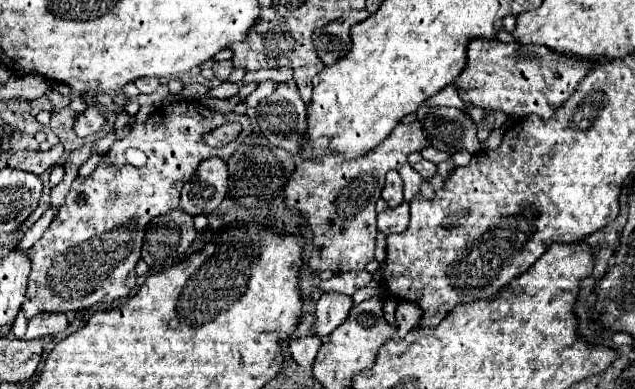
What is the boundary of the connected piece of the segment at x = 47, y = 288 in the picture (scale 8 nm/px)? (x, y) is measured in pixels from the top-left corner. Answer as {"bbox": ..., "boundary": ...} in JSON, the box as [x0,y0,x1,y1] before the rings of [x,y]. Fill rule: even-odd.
{"bbox":[25,101,251,317],"boundary":[[[183,101],[183,103],[173,103],[167,107],[157,107],[149,115],[149,119],[135,125],[133,131],[123,141],[115,141],[113,147],[109,149],[107,157],[95,167],[95,171],[89,177],[77,177],[73,181],[73,185],[65,197],[65,203],[61,205],[53,223],[47,227],[43,237],[27,251],[31,255],[31,279],[29,279],[27,301],[25,301],[25,311],[29,313],[29,317],[37,315],[39,311],[65,313],[65,311],[89,309],[97,303],[111,303],[111,301],[129,297],[133,287],[135,287],[135,281],[137,281],[135,265],[141,257],[143,233],[145,233],[149,221],[155,215],[169,213],[171,209],[177,209],[185,181],[193,175],[193,171],[197,169],[197,165],[203,159],[221,157],[223,161],[227,161],[235,153],[237,145],[247,137],[247,133],[251,133],[251,123],[249,123],[247,115],[217,113],[213,109],[201,107],[199,103]],[[229,121],[239,121],[243,127],[241,135],[235,141],[231,141],[229,145],[225,145],[221,149],[207,147],[201,141],[203,133],[207,133],[223,123],[229,123]],[[127,147],[135,147],[135,149],[145,151],[147,163],[143,167],[133,167],[131,163],[127,163],[125,155],[123,155]],[[77,193],[85,193],[85,197],[87,197],[85,205],[75,203]]]}

